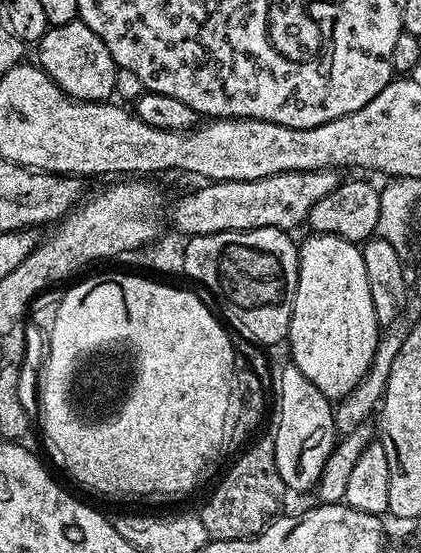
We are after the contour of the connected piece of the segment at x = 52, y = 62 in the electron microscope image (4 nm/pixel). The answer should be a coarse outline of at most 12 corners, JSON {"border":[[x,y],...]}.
{"border":[[84,22],[47,29],[38,65],[78,102],[115,93],[116,64]]}

